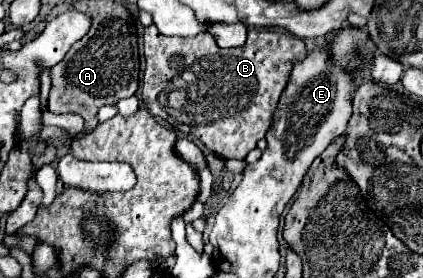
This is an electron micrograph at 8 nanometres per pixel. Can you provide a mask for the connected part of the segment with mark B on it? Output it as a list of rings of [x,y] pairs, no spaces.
[[[147,26],[143,40],[147,66],[143,74],[141,96],[149,112],[169,122],[175,130],[195,136],[225,160],[243,160],[257,146],[257,142],[265,138],[293,66],[307,56],[307,48],[301,38],[268,29],[249,30],[247,42],[241,48],[219,48],[209,32],[201,32],[193,38],[163,36],[157,26]]]

